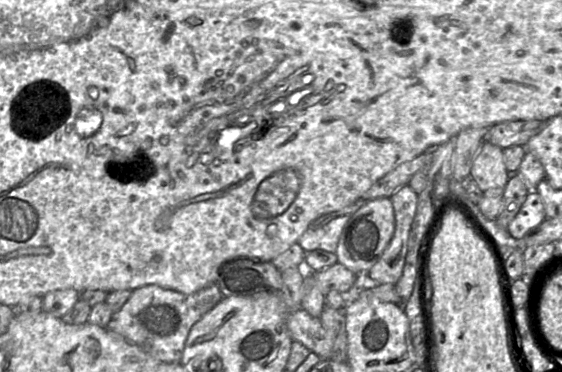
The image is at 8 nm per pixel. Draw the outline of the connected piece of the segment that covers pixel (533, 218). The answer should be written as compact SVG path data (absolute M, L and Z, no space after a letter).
M531 190L522 204L519 212L508 226L508 239L517 241L528 231L537 227L546 219L546 212L541 196Z

